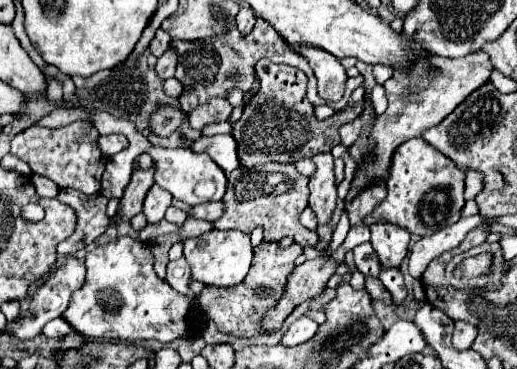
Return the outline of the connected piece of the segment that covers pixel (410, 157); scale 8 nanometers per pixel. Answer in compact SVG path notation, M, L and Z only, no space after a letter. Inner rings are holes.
M414 137L396 149L392 157L386 189L388 189L386 199L374 209L366 225L386 219L390 223L408 229L414 235L424 237L460 219L460 209L464 205L464 197L462 197L464 175L456 169L456 165L446 155L442 155L438 149L428 145L422 137Z

